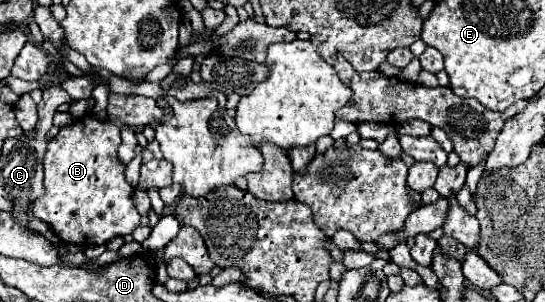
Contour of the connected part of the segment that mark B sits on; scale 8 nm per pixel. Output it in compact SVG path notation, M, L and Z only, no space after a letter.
M111 94L107 120L85 114L71 126L59 130L43 158L45 194L31 204L31 212L47 222L63 244L99 246L115 236L131 234L139 226L139 212L133 204L133 186L125 180L125 166L117 158L121 144L121 128L147 126L151 120L161 120L163 110L153 98Z

